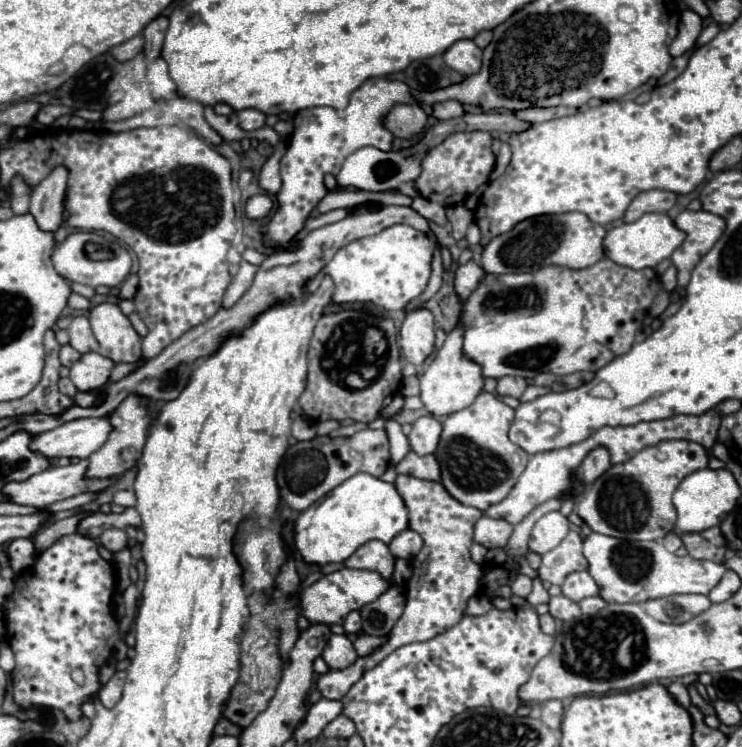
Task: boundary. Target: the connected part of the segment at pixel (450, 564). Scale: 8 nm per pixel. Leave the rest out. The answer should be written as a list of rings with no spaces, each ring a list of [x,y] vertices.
[[[397,475],[395,489],[399,491],[405,507],[409,509],[409,529],[423,537],[423,549],[411,561],[413,579],[407,583],[407,605],[401,619],[389,633],[389,639],[369,657],[359,657],[351,667],[341,671],[327,671],[317,679],[317,689],[323,699],[339,701],[363,677],[365,671],[379,665],[391,651],[413,641],[429,641],[431,637],[451,629],[463,617],[467,599],[479,593],[479,579],[483,567],[473,563],[469,547],[473,543],[473,525],[483,515],[475,507],[467,507],[453,499],[439,481],[423,481],[417,477]]]

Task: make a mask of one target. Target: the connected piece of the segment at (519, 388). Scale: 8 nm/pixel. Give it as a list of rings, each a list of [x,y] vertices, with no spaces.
[[[501,377],[497,381],[499,395],[511,395],[511,397],[519,399],[525,389],[527,389],[527,381],[523,377]]]

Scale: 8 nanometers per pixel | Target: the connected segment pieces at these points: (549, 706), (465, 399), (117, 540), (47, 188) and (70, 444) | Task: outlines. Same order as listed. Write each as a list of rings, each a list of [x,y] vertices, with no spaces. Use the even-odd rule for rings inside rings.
[[[547,701],[541,707],[541,721],[549,729],[559,729],[563,717],[563,701]]]
[[[457,325],[445,339],[445,345],[437,351],[439,355],[433,359],[429,369],[421,377],[421,401],[425,409],[433,417],[443,417],[451,415],[459,409],[465,409],[475,401],[475,397],[483,391],[483,375],[481,367],[461,355],[461,345],[463,345],[463,331]]]
[[[107,529],[103,531],[103,535],[99,537],[99,543],[111,551],[111,553],[117,553],[117,551],[123,551],[127,549],[127,543],[129,543],[129,537],[123,529]]]
[[[57,165],[31,193],[29,211],[37,219],[37,225],[45,231],[57,231],[57,227],[61,225],[67,177],[69,169],[65,165]]]
[[[77,419],[63,423],[47,433],[35,435],[29,447],[31,451],[45,455],[47,459],[87,459],[107,441],[109,431],[109,419]]]

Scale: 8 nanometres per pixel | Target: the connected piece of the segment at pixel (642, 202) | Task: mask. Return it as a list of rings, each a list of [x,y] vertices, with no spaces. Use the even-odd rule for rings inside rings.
[[[661,189],[643,191],[643,193],[639,193],[639,195],[631,201],[631,205],[629,205],[623,221],[625,221],[625,223],[633,223],[633,221],[637,221],[641,215],[653,213],[653,211],[655,211],[655,213],[667,213],[667,211],[675,205],[675,201],[677,201],[677,195],[671,193],[671,191],[661,191]]]

